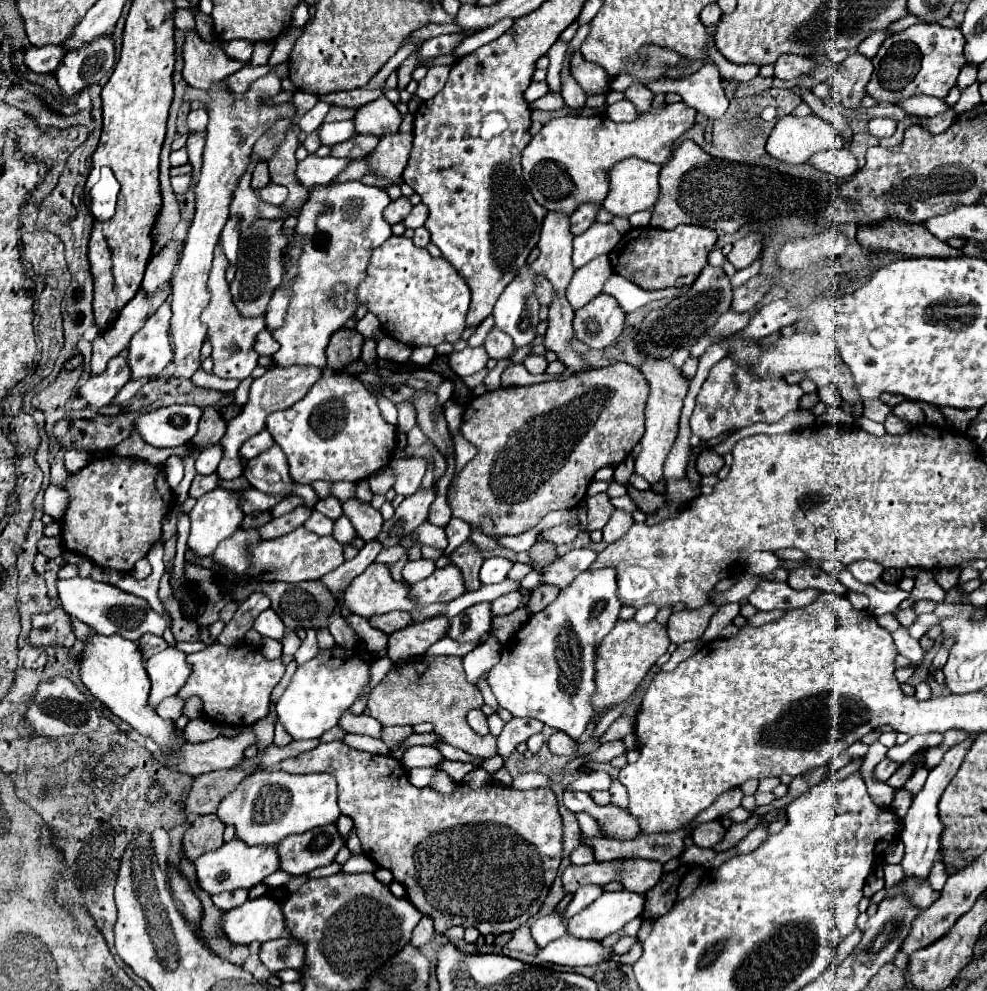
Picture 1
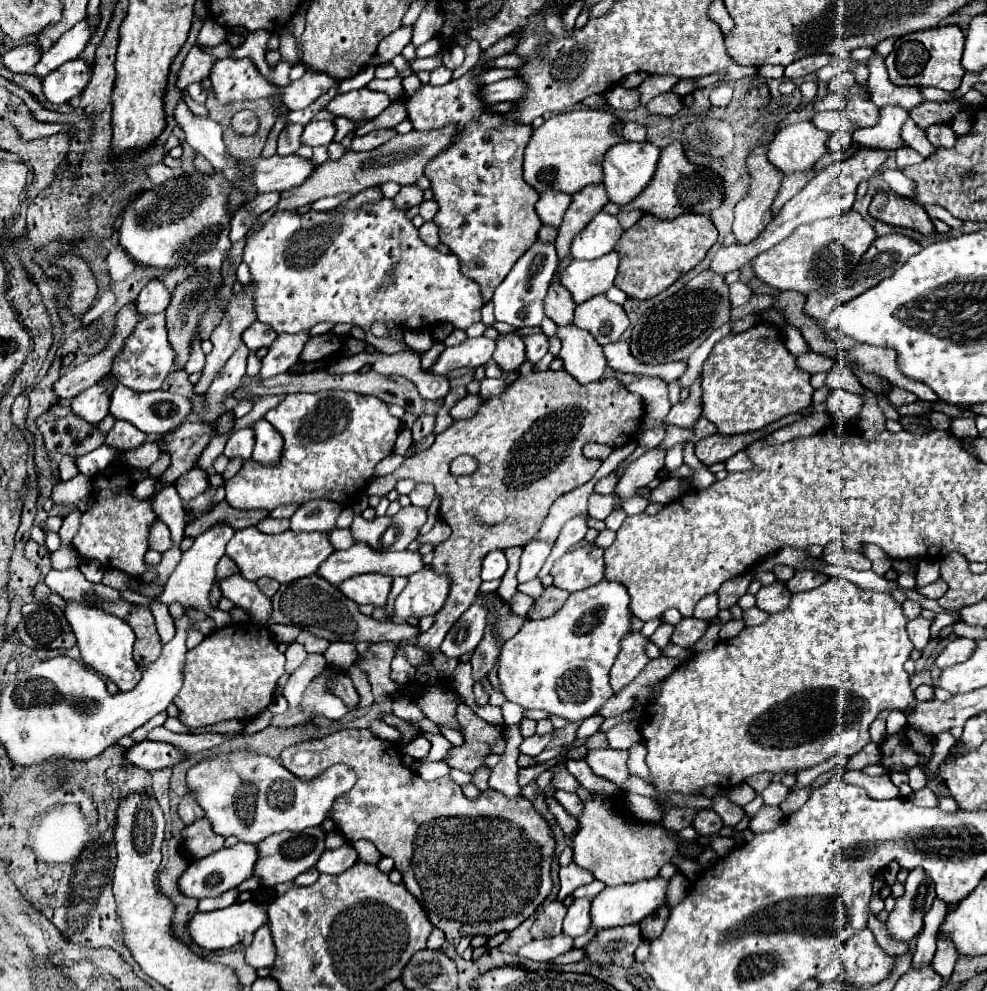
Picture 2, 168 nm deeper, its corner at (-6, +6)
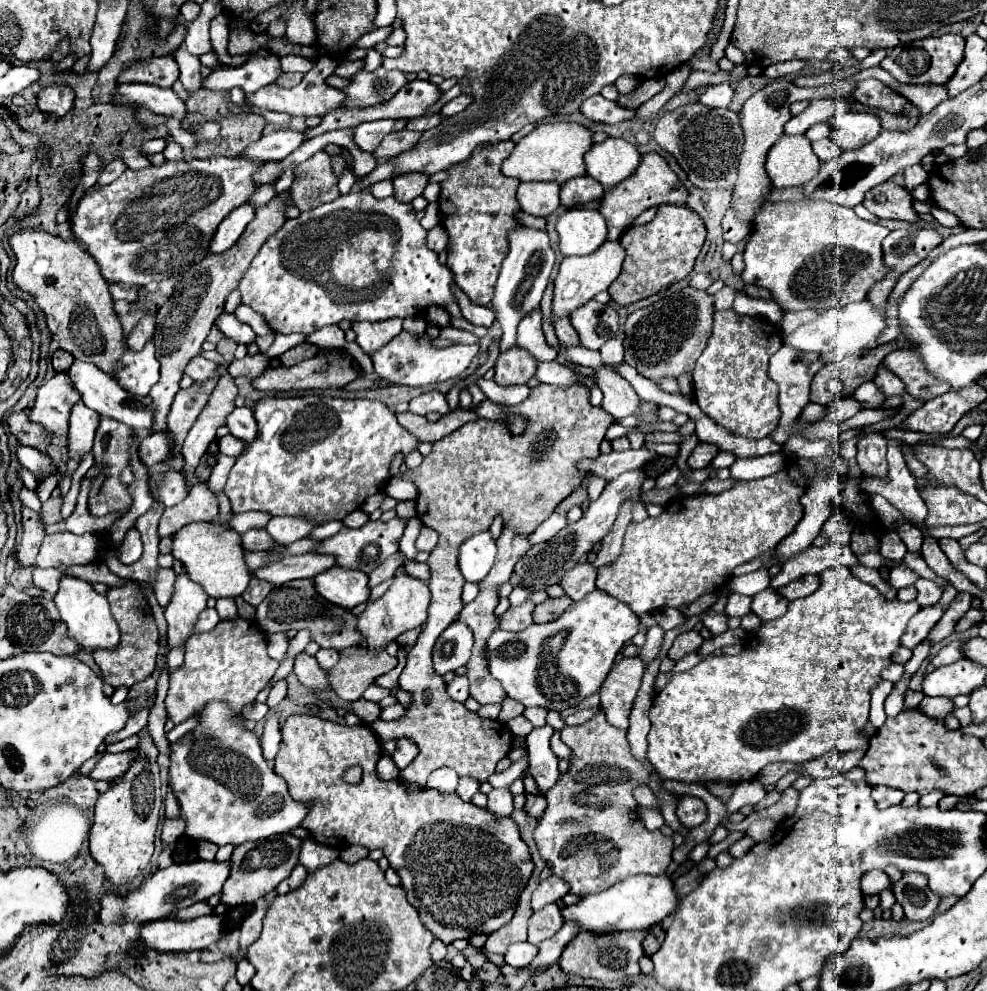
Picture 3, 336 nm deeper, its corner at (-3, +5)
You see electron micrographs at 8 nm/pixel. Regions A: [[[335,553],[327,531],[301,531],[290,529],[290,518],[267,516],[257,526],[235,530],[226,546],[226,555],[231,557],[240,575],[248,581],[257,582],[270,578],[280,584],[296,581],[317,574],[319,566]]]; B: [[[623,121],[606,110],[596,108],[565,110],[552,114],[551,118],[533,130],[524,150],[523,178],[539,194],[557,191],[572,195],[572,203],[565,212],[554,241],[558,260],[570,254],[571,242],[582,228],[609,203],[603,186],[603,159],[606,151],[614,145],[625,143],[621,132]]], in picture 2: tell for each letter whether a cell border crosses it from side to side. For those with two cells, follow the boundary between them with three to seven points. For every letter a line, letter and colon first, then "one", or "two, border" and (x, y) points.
A: two, border (256, 528), (264, 533), (278, 533), (289, 528)
B: two, border (602, 184), (588, 184), (572, 196)

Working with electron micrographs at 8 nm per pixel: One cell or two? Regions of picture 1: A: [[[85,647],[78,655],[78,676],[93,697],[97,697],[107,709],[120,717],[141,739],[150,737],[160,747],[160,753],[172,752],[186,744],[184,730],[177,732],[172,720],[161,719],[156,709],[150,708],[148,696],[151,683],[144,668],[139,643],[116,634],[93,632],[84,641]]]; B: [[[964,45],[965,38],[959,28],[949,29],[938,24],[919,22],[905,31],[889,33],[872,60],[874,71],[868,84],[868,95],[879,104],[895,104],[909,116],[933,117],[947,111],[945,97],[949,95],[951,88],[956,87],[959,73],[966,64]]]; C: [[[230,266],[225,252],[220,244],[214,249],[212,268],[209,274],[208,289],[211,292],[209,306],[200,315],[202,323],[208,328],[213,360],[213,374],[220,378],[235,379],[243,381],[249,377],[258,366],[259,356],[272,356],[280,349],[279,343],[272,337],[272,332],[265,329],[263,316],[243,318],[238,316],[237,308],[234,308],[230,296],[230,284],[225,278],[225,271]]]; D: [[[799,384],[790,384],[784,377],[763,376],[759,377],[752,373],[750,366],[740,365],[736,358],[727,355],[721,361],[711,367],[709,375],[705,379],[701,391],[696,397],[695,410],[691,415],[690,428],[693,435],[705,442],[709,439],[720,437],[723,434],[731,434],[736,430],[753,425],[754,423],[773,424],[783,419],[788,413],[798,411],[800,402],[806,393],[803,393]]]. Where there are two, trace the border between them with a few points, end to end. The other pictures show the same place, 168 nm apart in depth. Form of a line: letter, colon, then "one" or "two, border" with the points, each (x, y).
A: one
B: two, border (944, 99), (922, 93), (908, 96), (893, 103)
C: two, border (264, 329), (254, 337), (252, 343), (252, 347), (260, 355)
D: one

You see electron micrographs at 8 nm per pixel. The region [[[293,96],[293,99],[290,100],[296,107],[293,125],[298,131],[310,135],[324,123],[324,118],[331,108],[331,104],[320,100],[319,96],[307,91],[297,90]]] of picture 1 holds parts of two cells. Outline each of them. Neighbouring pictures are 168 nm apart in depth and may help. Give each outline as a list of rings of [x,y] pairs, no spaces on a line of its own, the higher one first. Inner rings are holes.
[[[297,90],[293,96],[293,99],[290,101],[294,103],[296,107],[296,114],[293,118],[293,125],[296,126],[304,114],[317,104],[320,97],[300,90]]]
[[[319,99],[317,104],[299,120],[296,125],[297,130],[309,135],[318,130],[318,127],[324,123],[324,118],[331,108],[330,106],[331,104]]]

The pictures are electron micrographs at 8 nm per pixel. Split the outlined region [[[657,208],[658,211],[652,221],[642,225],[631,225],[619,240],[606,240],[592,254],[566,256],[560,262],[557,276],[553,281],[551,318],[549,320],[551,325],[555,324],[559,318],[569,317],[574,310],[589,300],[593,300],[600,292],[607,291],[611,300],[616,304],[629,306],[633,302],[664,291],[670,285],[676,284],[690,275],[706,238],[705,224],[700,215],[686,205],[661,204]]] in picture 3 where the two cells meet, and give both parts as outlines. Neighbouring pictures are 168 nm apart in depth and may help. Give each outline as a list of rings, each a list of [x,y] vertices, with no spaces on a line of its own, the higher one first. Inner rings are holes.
[[[661,204],[652,221],[631,225],[619,239],[626,257],[618,278],[608,287],[616,304],[629,306],[657,292],[664,291],[690,275],[706,238],[706,227],[700,215],[686,205]]]
[[[606,240],[592,254],[566,256],[560,262],[557,276],[553,281],[551,318],[549,320],[551,325],[555,324],[559,318],[569,317],[574,310],[589,300],[593,300],[600,292],[607,291],[610,284],[620,275],[625,257],[624,248],[619,240]]]

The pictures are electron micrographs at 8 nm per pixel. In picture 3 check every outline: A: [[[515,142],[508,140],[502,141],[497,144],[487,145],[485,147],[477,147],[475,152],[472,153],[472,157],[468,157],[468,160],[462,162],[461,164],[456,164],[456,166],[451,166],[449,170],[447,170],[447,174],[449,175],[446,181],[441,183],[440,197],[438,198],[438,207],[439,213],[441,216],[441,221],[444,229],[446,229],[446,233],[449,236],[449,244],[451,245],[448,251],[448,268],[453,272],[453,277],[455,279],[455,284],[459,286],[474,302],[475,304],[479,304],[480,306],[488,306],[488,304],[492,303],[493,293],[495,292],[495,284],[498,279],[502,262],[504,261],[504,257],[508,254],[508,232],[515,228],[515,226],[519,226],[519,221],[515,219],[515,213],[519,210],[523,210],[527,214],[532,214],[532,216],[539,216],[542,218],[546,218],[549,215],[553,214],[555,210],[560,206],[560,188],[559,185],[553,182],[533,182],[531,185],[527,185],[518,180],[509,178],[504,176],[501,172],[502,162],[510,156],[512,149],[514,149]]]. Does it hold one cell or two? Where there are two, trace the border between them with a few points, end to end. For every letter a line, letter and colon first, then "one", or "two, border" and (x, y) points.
A: two, border (520, 182), (515, 189), (515, 199), (520, 210)

